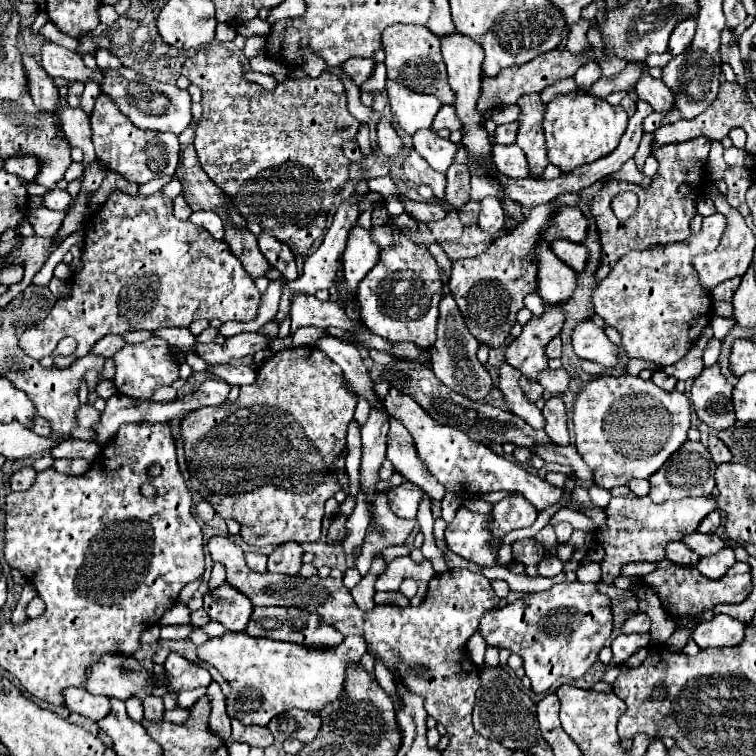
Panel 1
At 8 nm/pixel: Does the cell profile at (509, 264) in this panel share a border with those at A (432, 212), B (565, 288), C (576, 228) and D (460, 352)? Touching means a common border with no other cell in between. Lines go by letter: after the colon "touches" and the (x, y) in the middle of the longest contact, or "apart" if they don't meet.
A: apart
B: touches (536, 262)
C: touches (553, 214)
D: touches (463, 319)

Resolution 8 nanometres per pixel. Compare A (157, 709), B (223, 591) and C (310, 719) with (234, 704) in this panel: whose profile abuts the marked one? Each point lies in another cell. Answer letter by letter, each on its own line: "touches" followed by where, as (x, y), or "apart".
A: apart
B: touches (235, 631)
C: touches (292, 709)

